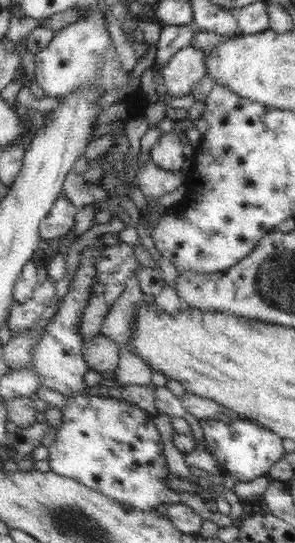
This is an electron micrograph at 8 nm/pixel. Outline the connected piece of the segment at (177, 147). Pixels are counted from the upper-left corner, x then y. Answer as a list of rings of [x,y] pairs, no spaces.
[[[174,131],[162,133],[152,146],[149,158],[161,169],[179,172],[184,169],[183,143]]]

